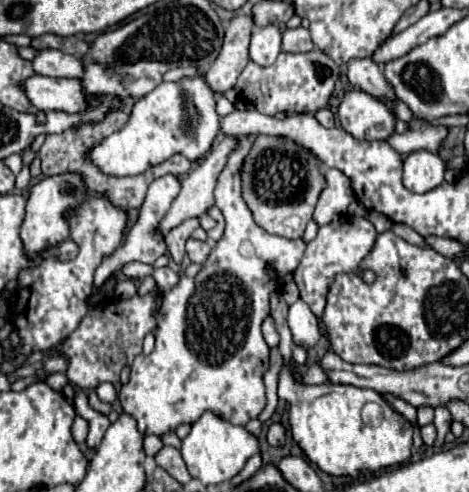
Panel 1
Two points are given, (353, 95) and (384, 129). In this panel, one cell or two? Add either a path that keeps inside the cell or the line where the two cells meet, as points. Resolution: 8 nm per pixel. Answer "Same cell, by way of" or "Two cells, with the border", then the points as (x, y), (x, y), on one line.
Same cell, by way of (388, 120)

